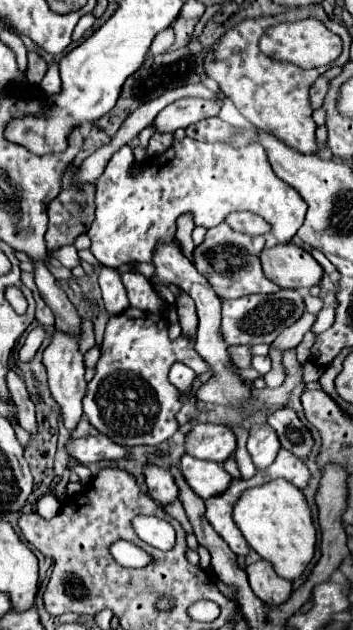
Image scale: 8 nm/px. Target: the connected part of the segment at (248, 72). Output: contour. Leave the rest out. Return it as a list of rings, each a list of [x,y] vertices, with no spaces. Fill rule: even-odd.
[[[279,17],[247,19],[229,29],[207,55],[205,71],[219,83],[221,91],[235,103],[239,113],[259,131],[271,131],[271,135],[275,135],[281,143],[287,143],[287,147],[295,147],[295,151],[303,155],[321,155],[325,147],[321,147],[315,137],[317,125],[311,117],[313,107],[309,89],[319,75],[331,69],[331,65],[319,69],[301,69],[293,63],[279,61],[261,53],[259,39],[265,29],[275,25],[275,21],[279,21]]]

